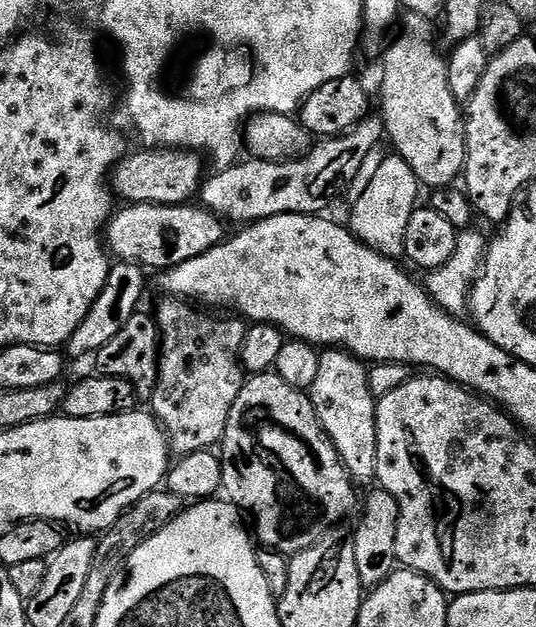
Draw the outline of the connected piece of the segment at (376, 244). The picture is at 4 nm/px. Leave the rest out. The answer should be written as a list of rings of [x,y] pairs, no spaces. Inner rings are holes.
[[[389,154],[384,163],[372,174],[372,183],[361,192],[352,206],[350,229],[361,242],[376,250],[385,258],[404,258],[404,238],[410,216],[417,209],[420,181],[406,160],[397,154]]]

